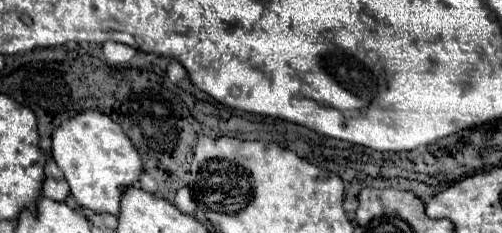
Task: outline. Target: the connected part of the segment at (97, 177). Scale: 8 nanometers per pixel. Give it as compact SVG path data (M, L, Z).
M85 111L63 123L53 133L53 157L69 183L77 205L95 213L119 213L123 189L137 187L143 173L143 161L131 139L111 117L99 111Z

